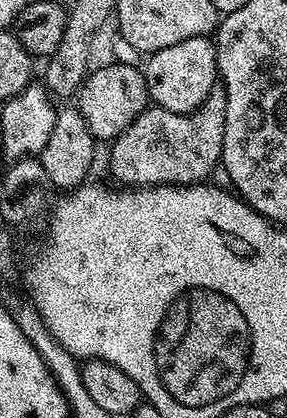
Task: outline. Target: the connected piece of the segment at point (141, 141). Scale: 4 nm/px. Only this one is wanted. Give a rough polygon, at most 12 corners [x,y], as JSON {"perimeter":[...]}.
{"perimeter":[[227,91],[197,110],[149,106],[110,141],[136,189],[202,184],[223,158]]}

